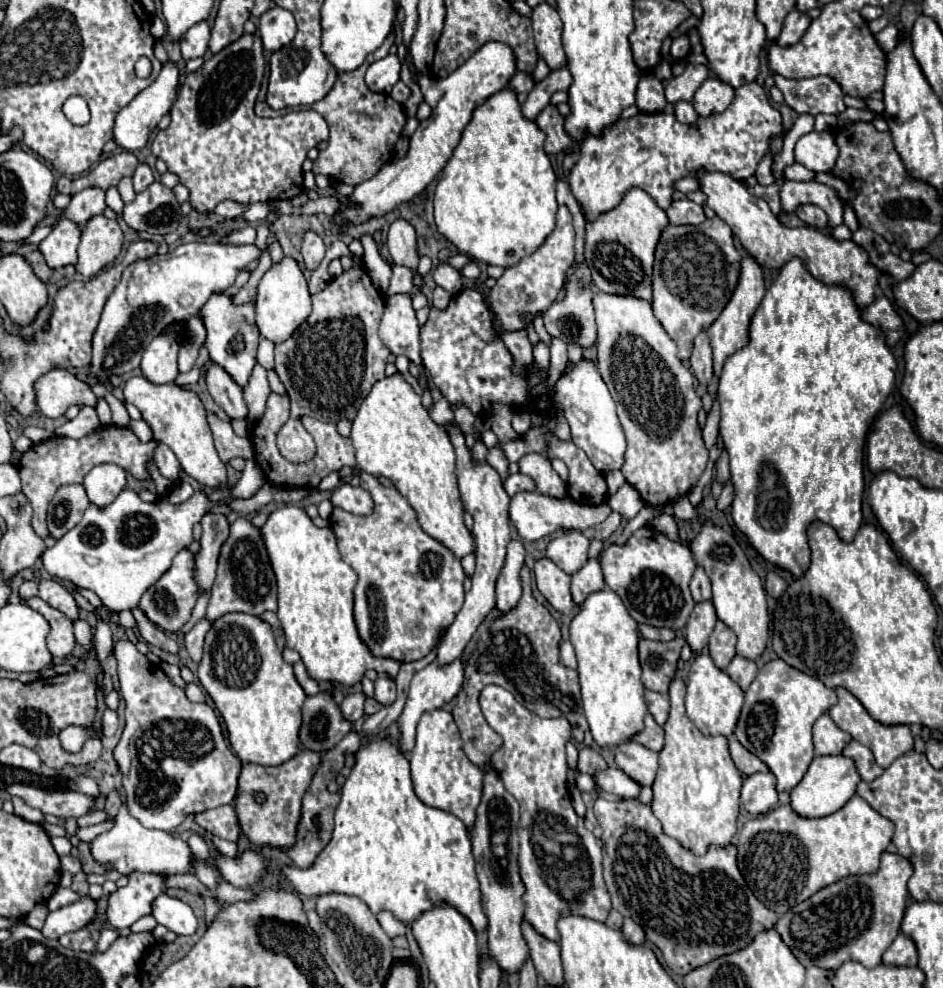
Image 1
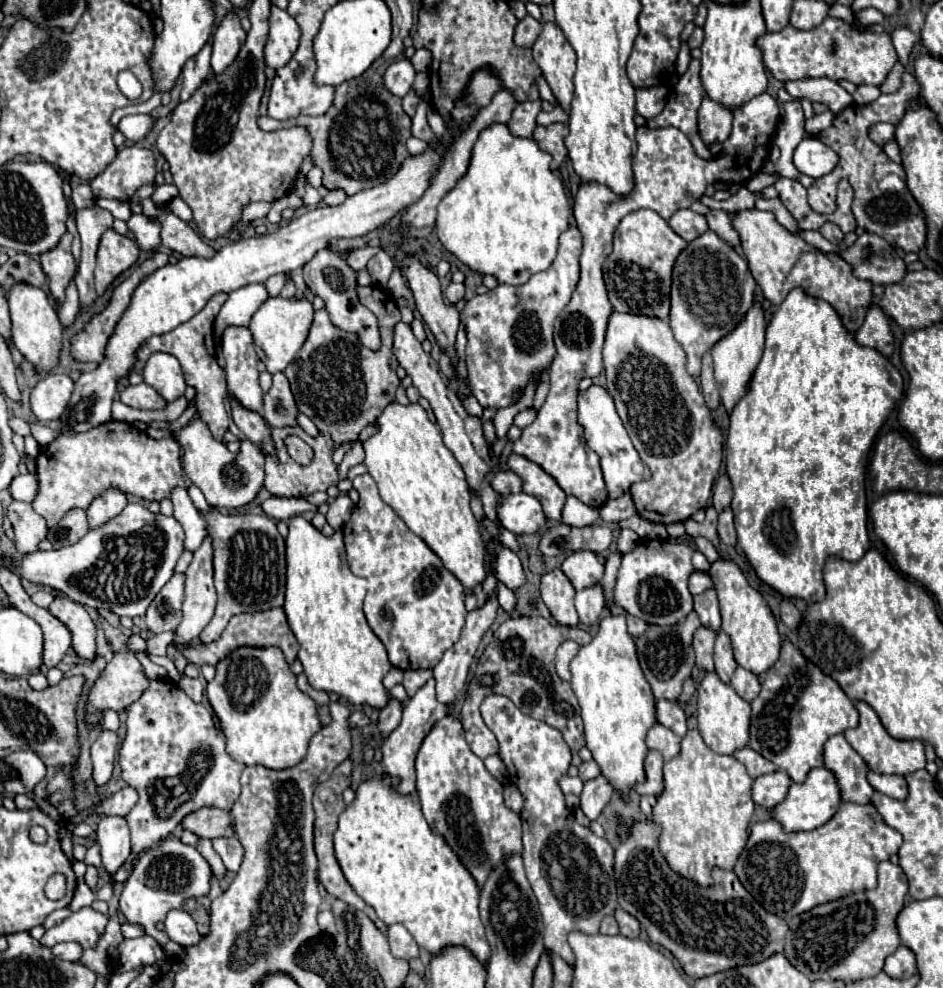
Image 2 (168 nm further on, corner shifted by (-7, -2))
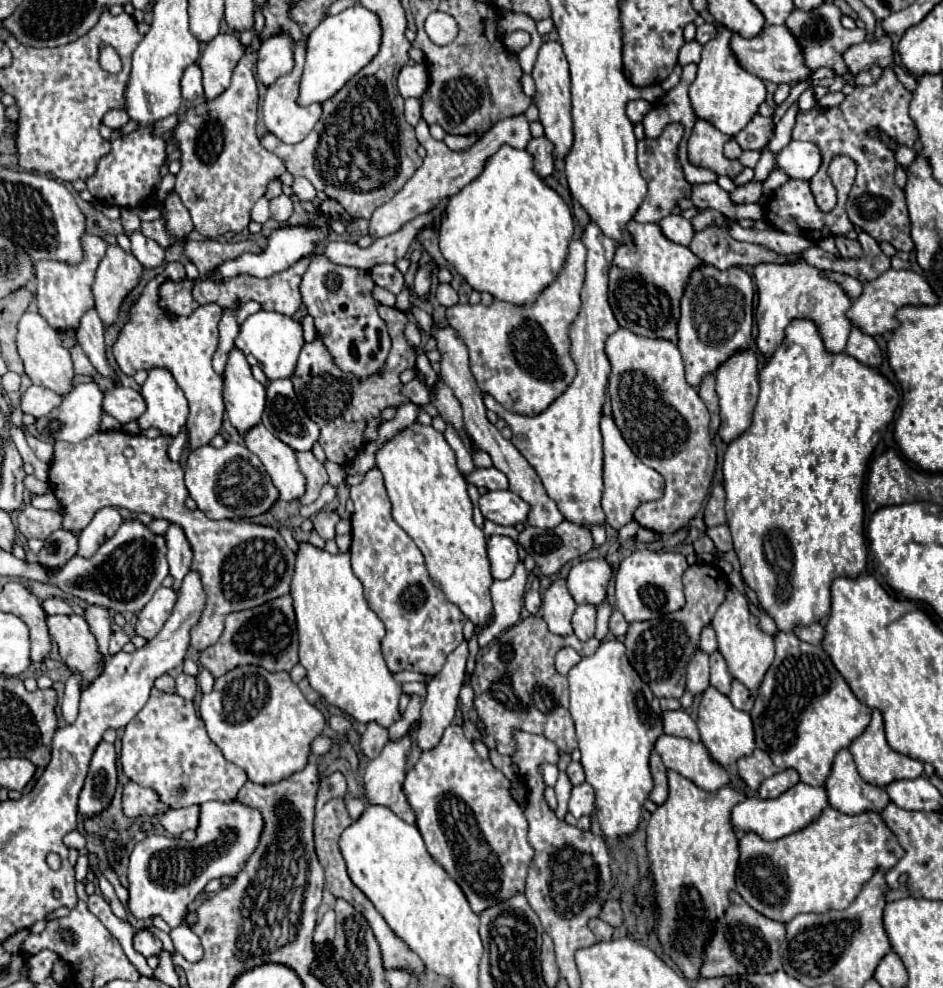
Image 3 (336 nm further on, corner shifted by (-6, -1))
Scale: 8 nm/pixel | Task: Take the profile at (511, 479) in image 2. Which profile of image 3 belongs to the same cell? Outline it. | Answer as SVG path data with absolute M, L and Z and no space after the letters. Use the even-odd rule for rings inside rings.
M476 468L470 474L464 474L464 480L468 484L474 484L478 488L488 488L488 490L506 490L509 487L508 478L492 468Z

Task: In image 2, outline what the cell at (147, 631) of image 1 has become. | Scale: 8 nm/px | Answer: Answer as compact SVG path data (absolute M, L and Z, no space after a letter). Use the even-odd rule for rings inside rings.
M279 607L277 609L269 609L269 611L261 611L261 613L235 615L229 621L229 625L225 627L225 631L221 633L221 637L217 641L211 641L209 645L199 645L199 647L195 647L195 645L175 645L175 647L193 665L203 665L203 663L215 665L219 659L223 659L225 655L229 655L233 649L237 649L241 645L253 645L253 647L277 645L285 653L287 663L293 663L297 659L297 651L299 651L297 639L293 637L293 633L291 633L291 629L287 625L287 617L285 617L283 609L279 609Z

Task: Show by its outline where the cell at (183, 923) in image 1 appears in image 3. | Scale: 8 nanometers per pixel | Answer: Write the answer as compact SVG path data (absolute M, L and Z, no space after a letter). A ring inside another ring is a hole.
M180 924L178 928L174 928L170 932L172 936L172 942L174 942L174 948L178 954L182 954L188 962L196 962L202 958L204 950L202 950L202 944L200 944L200 938L184 924Z

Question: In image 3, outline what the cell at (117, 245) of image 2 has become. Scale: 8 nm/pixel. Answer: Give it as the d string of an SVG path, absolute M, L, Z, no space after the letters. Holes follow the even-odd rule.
M110 246L96 270L96 282L92 288L96 312L104 326L118 322L120 306L138 286L140 278L142 264L132 254L126 254L120 246Z

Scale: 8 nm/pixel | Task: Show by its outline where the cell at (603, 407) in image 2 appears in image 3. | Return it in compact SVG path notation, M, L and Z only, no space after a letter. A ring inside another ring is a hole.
M602 416L600 422L602 438L604 438L604 496L602 496L602 508L606 514L606 522L620 530L630 520L634 520L634 512L640 504L660 500L664 494L664 478L654 470L642 464L636 454L630 450L630 446L624 442L620 430L616 428L614 420L610 416Z

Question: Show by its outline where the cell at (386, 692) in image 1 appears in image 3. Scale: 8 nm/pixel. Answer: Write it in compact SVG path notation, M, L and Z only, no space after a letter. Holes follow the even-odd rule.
M370 722L366 726L366 732L362 734L360 740L360 750L366 754L366 758L376 758L380 754L380 750L386 746L388 742L388 730L378 726L376 722Z

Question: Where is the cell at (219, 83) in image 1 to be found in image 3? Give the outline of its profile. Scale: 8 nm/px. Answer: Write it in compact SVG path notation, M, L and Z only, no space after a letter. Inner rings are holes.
M258 10L254 42L246 48L244 58L238 62L230 88L216 100L190 108L184 120L176 126L176 140L182 150L182 168L176 174L174 190L190 210L196 232L206 238L242 232L250 222L250 210L254 202L264 196L268 182L286 172L284 162L268 152L256 136L258 84L252 74L252 66L260 48L258 34L262 28L264 18Z

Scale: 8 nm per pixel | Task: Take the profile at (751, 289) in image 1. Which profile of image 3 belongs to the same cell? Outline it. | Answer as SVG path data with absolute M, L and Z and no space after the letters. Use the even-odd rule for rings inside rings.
M752 350L734 354L716 370L716 392L720 398L720 430L718 436L728 444L752 424L752 408L758 400L758 356Z

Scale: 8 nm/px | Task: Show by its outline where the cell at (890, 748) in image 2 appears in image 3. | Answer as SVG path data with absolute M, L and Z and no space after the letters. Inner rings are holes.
M878 710L872 712L872 720L868 724L868 728L864 730L862 736L858 736L852 744L850 744L850 754L854 756L854 762L856 762L856 768L862 776L864 782L868 784L874 784L874 786L880 786L880 788L886 788L890 782L894 780L904 780L904 778L918 778L922 776L922 762L920 760L914 760L914 758L908 758L908 756L902 756L898 752L894 752L888 742L886 742L886 736L884 736L884 724L882 724L882 714Z

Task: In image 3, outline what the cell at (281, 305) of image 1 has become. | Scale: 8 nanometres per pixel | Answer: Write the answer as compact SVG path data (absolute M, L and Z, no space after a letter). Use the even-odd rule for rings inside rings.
M264 310L248 316L246 322L240 326L240 334L234 340L234 348L240 348L240 352L244 354L252 354L270 382L292 376L302 346L304 346L304 338L302 338L300 322L282 316L278 312L264 312Z

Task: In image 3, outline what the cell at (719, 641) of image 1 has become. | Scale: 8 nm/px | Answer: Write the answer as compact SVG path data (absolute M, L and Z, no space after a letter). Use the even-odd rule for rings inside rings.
M714 652L710 656L710 686L714 686L718 692L724 692L728 696L732 684L732 676L728 672L728 666L720 652Z

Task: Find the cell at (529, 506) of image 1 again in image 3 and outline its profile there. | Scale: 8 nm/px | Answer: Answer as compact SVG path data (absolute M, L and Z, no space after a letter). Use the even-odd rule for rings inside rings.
M488 490L486 494L480 494L478 508L486 520L500 526L516 526L518 522L526 522L530 510L530 506L512 490Z

